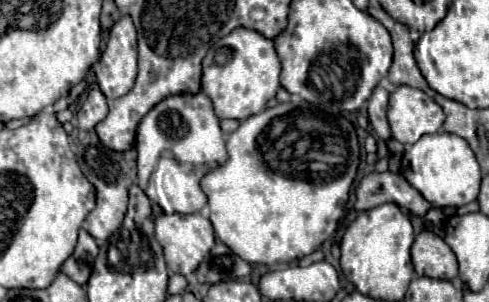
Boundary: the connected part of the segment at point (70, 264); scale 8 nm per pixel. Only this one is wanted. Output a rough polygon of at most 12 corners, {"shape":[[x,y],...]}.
{"shape":[[79,230],[63,272],[77,284],[89,280],[97,242]]}

